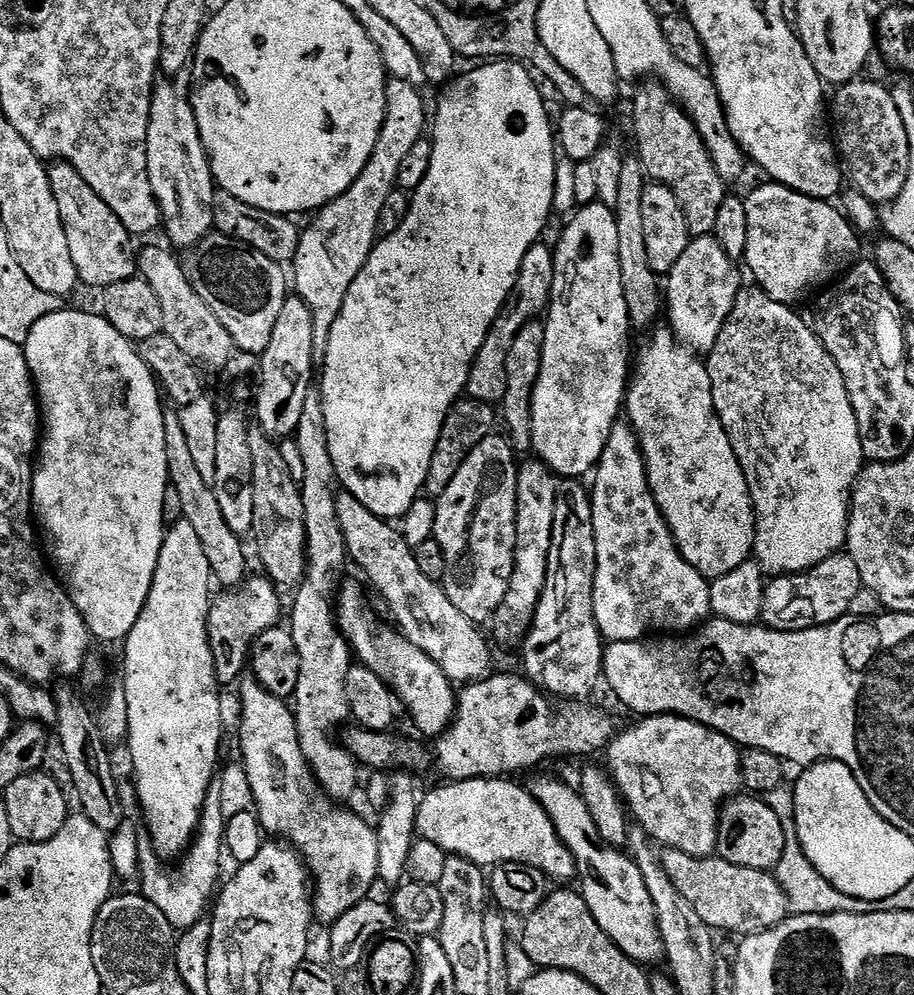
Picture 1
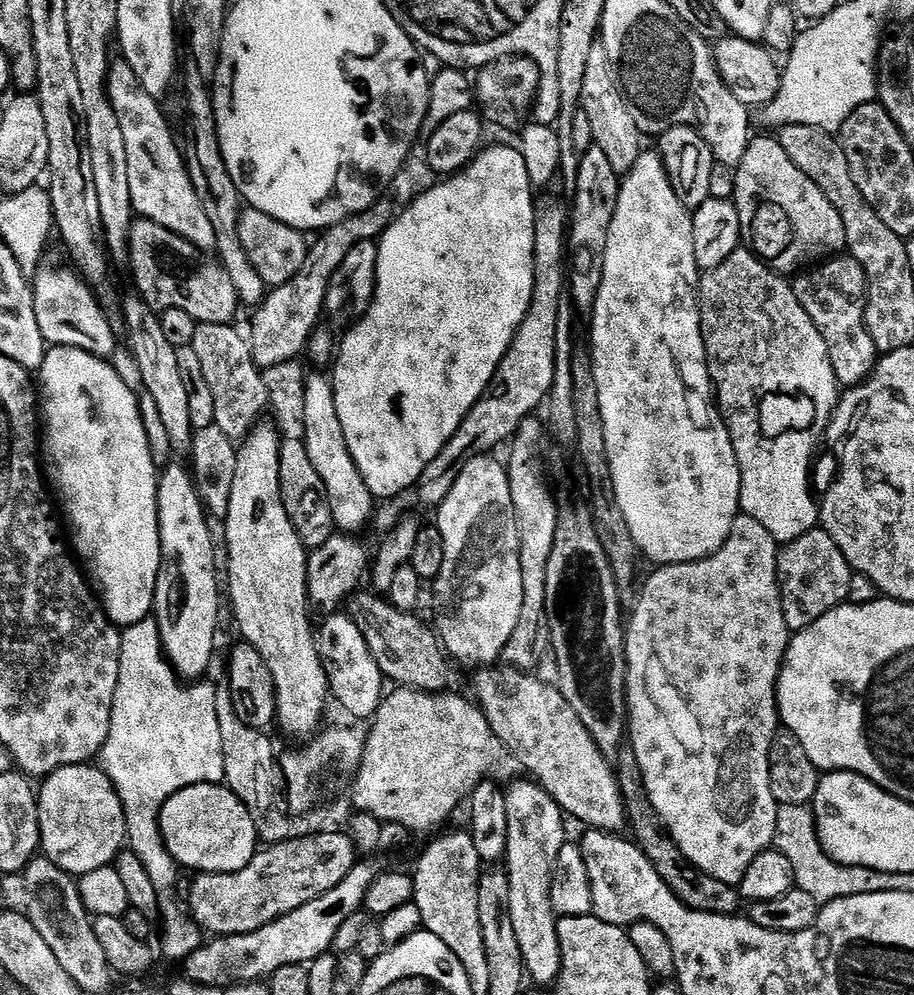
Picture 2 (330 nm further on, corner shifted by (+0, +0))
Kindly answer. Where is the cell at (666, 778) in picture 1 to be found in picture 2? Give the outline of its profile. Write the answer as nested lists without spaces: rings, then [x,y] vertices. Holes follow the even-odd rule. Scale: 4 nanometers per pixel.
[[[739,515],[732,527],[728,540],[712,556],[707,556],[685,564],[665,564],[655,569],[656,573],[648,580],[632,621],[627,621],[624,637],[624,657],[628,663],[628,687],[626,703],[626,736],[632,739],[630,751],[638,762],[638,770],[644,779],[644,789],[654,806],[656,815],[664,831],[672,837],[678,850],[705,877],[713,876],[717,885],[739,886],[746,870],[758,858],[758,854],[769,851],[776,838],[778,810],[774,794],[770,790],[770,750],[772,739],[781,727],[780,711],[776,705],[776,684],[780,680],[780,667],[784,665],[784,655],[788,652],[790,629],[784,617],[784,600],[780,597],[780,575],[776,569],[778,545],[776,539],[754,518]]]

